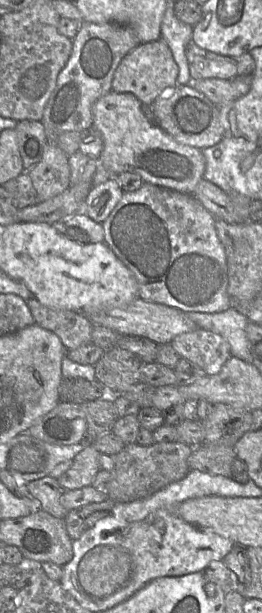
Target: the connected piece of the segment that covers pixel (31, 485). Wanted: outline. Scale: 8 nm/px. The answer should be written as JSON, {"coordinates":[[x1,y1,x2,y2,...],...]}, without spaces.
{"coordinates":[[50,475,27,483,27,489,34,501,39,502,40,509,64,519,66,509,61,505,60,498,67,490,63,489,57,479]]}

